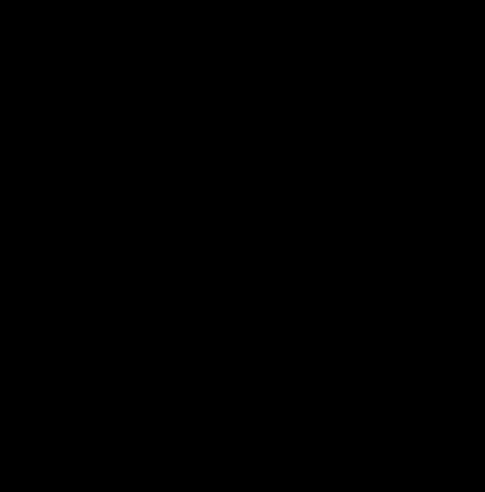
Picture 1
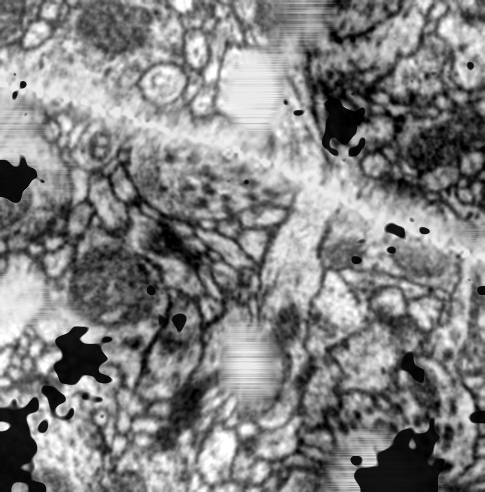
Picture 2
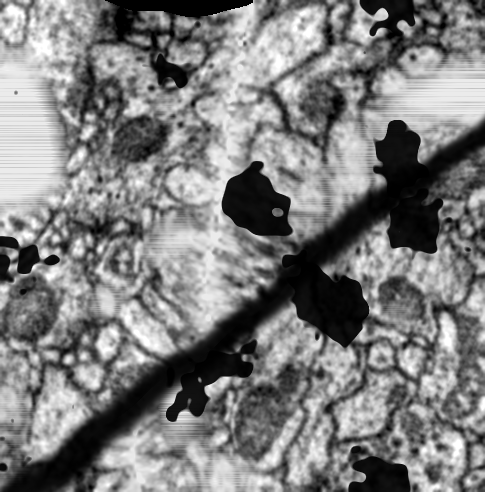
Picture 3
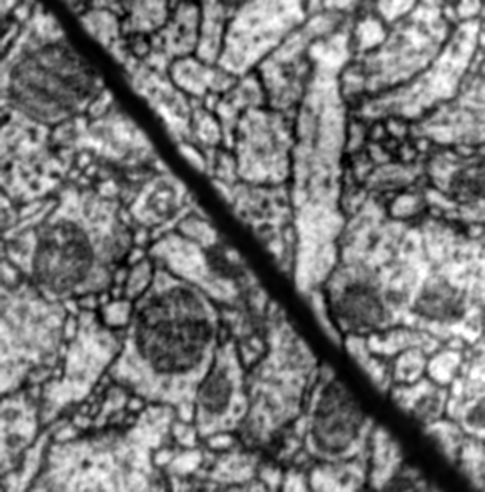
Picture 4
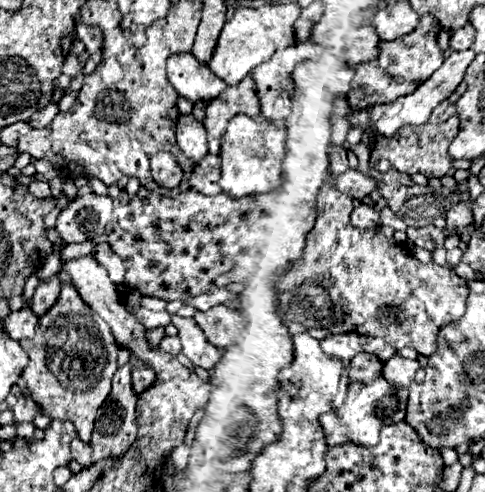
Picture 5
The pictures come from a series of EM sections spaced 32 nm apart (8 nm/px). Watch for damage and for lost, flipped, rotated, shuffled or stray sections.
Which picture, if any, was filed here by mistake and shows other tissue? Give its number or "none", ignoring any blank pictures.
none

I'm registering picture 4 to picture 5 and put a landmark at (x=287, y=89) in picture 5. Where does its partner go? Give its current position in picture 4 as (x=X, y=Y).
(x=297, y=72)

